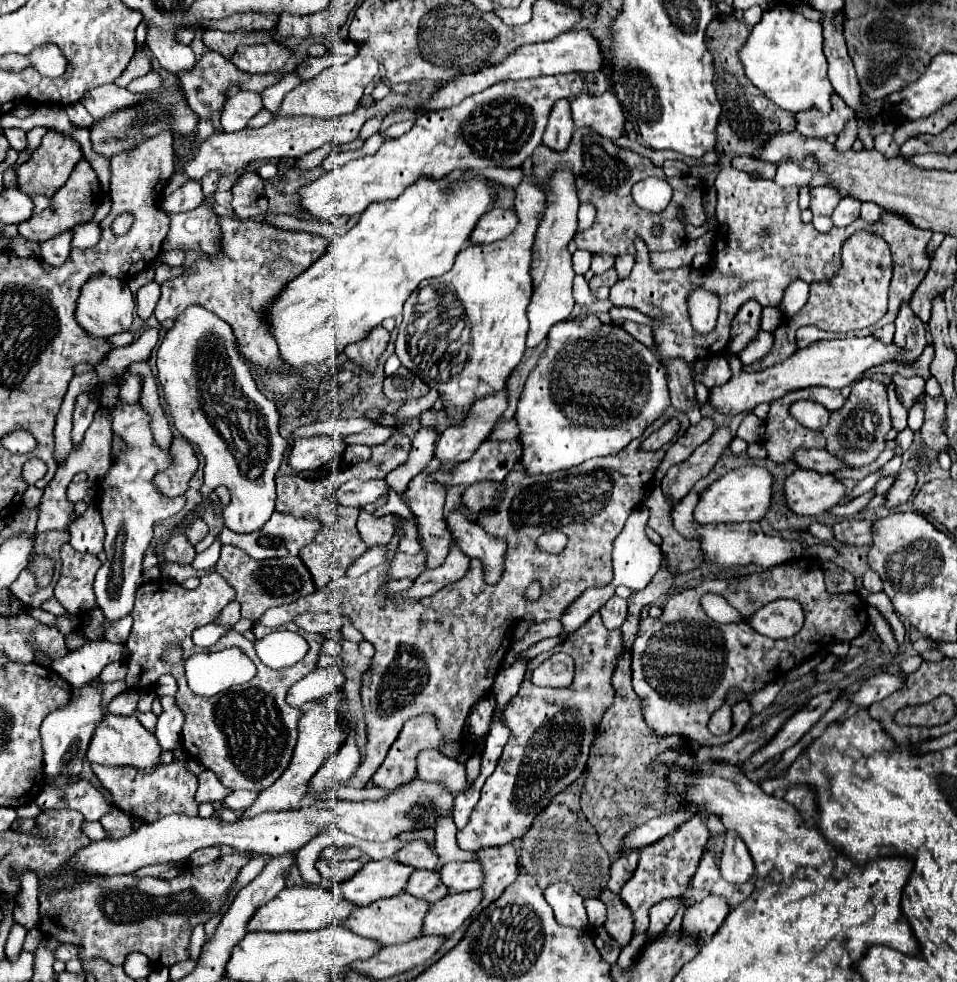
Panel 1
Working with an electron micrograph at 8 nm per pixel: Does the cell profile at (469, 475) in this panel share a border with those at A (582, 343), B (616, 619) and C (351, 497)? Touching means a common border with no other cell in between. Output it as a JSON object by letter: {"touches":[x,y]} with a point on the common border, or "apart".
{"A":{"touches":[520,450]},"B":"apart","C":"apart"}

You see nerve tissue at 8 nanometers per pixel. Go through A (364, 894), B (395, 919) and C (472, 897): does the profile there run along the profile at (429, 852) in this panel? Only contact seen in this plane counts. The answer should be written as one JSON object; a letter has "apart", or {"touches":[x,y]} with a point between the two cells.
{"A":{"touches":[405,863]},"B":"apart","C":"apart"}

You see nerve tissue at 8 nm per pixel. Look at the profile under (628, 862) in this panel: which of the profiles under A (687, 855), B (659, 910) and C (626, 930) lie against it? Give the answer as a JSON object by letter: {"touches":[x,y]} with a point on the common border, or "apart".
{"A":{"touches":[633,873]},"B":"apart","C":{"touches":[613,891]}}

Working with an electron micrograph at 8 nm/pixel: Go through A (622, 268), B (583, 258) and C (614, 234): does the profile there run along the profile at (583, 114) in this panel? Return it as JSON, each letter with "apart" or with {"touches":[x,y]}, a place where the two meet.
{"A":"apart","B":"apart","C":{"touches":[594,131]}}

